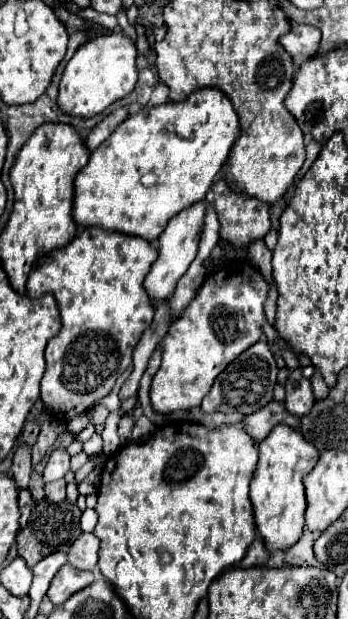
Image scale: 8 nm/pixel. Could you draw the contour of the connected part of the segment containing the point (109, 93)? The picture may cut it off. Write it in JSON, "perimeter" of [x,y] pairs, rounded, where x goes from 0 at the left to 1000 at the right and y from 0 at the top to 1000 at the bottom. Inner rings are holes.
{"perimeter":[[[307,53],[256,63],[233,73],[198,95],[187,118],[170,134],[170,176],[216,189],[273,189],[290,186],[319,166],[365,157],[394,134],[394,79],[388,69],[353,53]]]}

